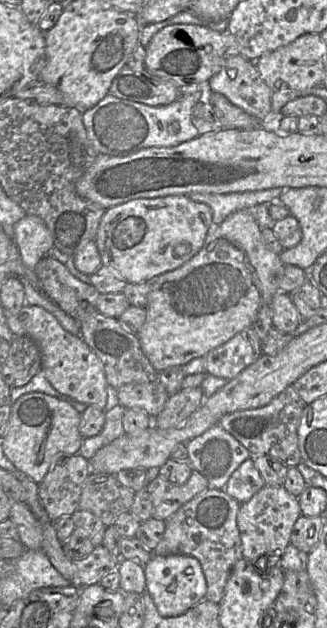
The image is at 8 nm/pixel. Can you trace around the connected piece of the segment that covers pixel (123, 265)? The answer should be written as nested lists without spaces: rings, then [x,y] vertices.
[[[187,195],[138,198],[105,210],[95,242],[102,264],[122,275],[128,283],[138,284],[190,260],[202,248],[213,226],[211,208]]]

